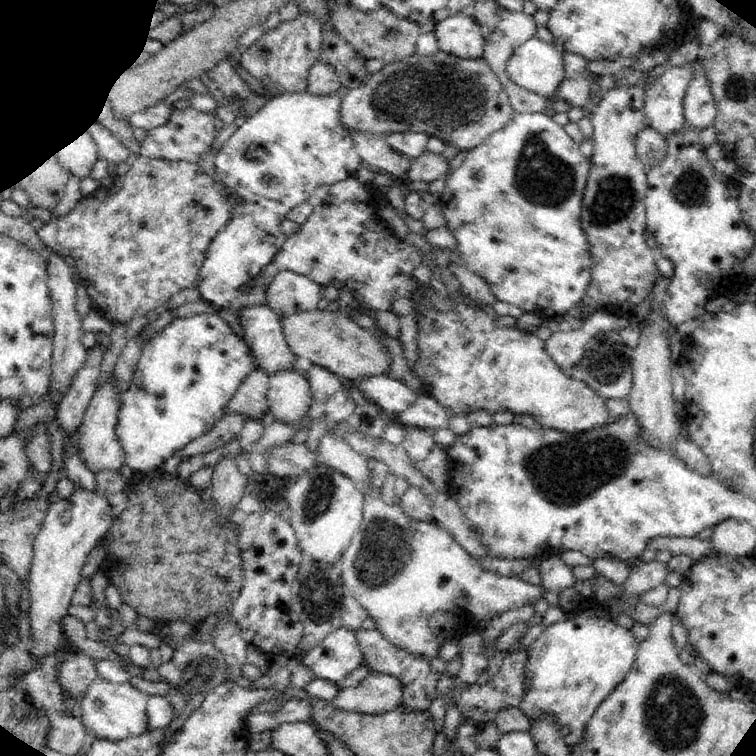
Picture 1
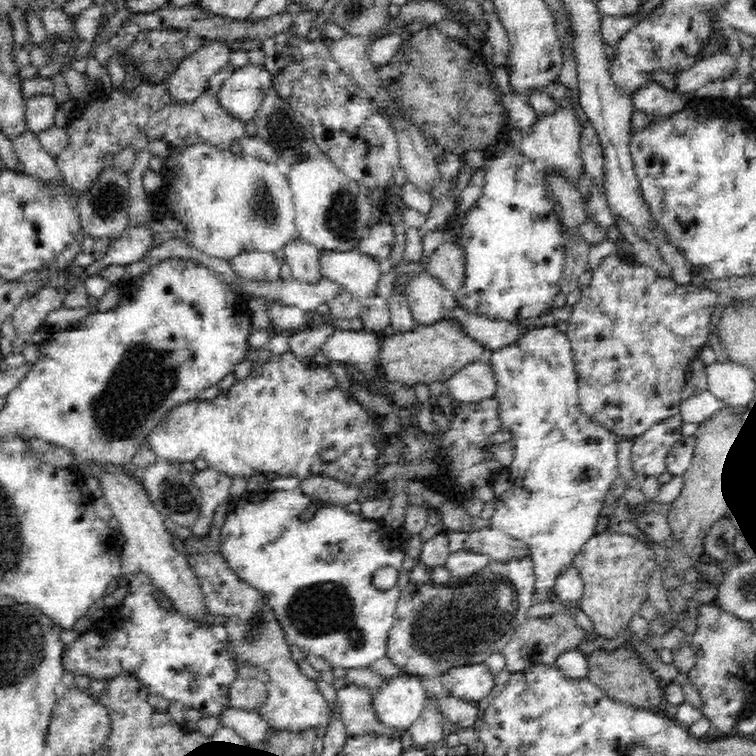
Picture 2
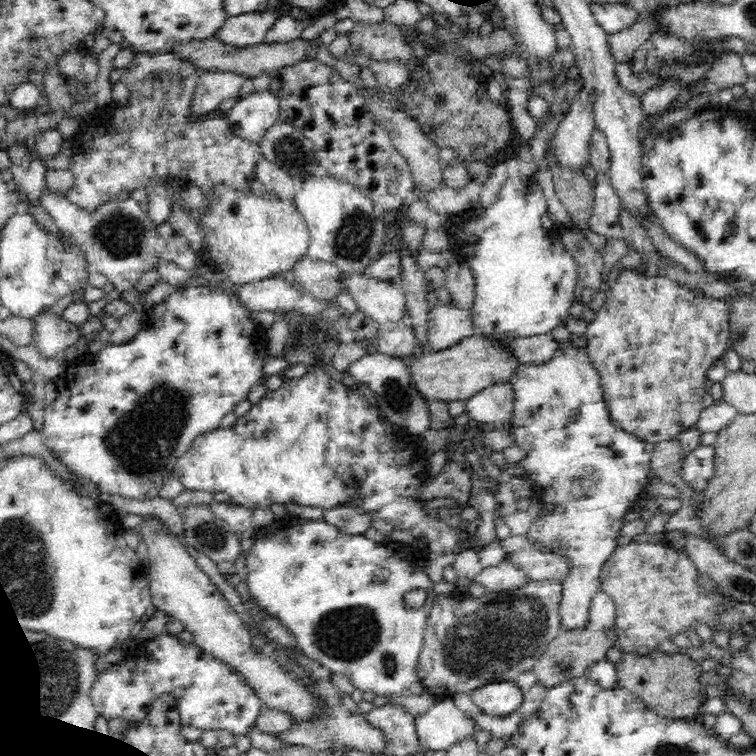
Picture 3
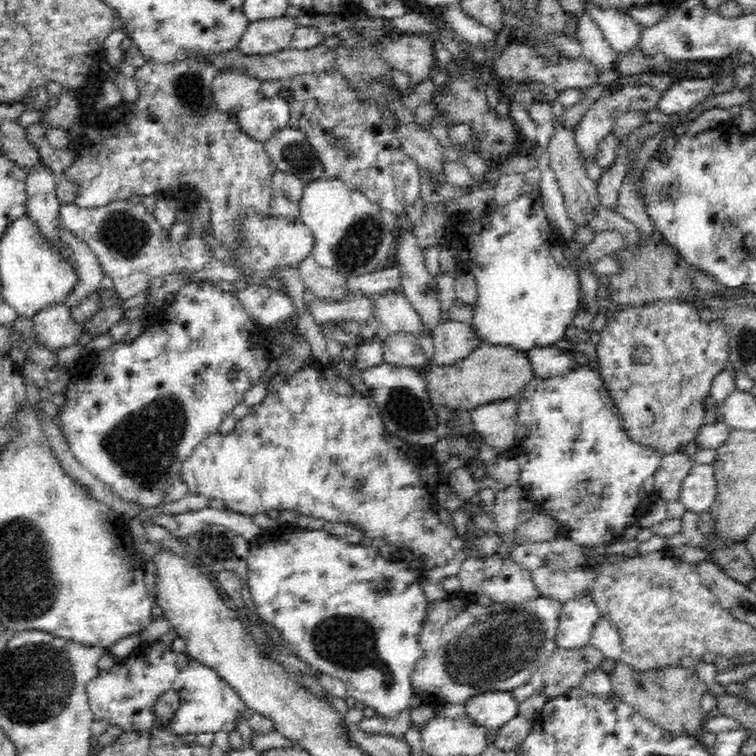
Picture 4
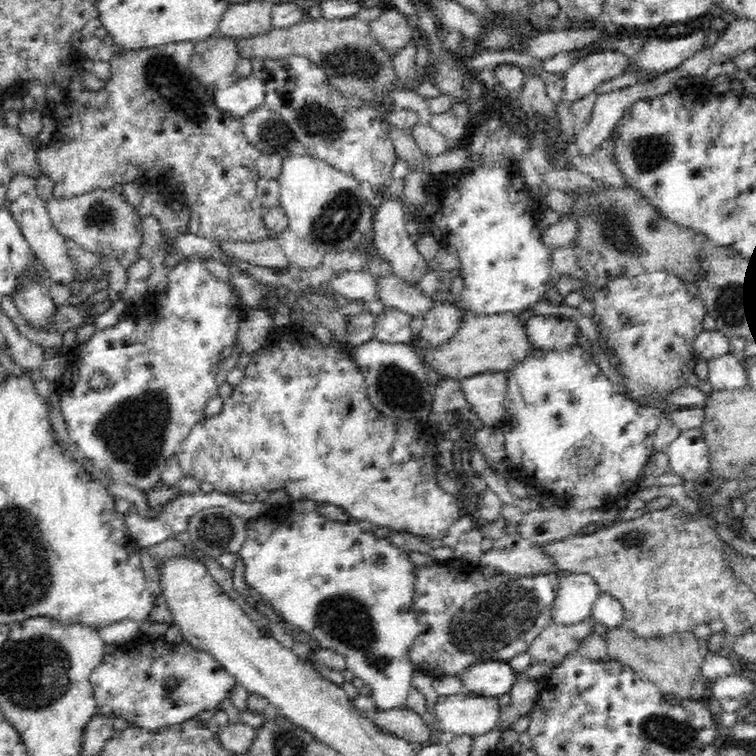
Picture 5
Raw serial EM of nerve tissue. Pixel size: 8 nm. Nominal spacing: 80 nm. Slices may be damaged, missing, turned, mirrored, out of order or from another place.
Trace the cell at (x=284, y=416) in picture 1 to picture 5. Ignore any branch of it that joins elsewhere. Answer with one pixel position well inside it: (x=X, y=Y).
(x=440, y=326)

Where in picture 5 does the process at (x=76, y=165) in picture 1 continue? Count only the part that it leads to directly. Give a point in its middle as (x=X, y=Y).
(x=729, y=372)

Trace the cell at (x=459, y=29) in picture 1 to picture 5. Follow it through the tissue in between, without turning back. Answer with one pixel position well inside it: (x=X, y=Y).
(x=486, y=679)

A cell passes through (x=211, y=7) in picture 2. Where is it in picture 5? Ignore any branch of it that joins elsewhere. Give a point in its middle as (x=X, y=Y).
(x=251, y=18)

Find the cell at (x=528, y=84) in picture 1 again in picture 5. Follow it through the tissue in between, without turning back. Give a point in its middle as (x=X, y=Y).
(x=462, y=714)

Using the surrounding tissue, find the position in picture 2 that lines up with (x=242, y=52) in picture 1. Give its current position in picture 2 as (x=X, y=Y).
(x=648, y=555)

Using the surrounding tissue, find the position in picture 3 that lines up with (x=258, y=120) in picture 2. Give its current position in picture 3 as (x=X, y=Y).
(x=269, y=148)

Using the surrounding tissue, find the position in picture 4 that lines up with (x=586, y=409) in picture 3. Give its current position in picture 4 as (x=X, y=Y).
(x=591, y=424)

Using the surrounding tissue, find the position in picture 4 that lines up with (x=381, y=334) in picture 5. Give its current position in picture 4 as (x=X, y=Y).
(x=393, y=357)

